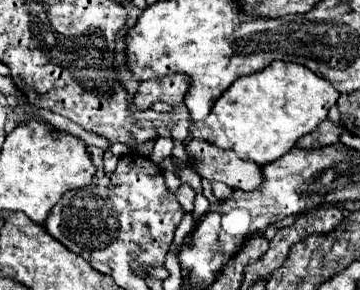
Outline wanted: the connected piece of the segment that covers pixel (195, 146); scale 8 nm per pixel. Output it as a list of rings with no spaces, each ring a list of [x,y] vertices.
[[[191,139],[185,145],[185,151],[191,169],[209,181],[221,181],[243,191],[253,191],[261,185],[261,165],[241,159],[233,155],[233,151],[209,147],[209,143],[201,139]]]

